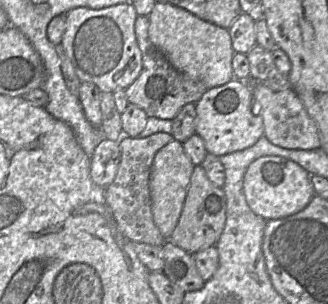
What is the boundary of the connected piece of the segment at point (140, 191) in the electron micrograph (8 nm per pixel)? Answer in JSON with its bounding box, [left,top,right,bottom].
[105,132,173,246]

